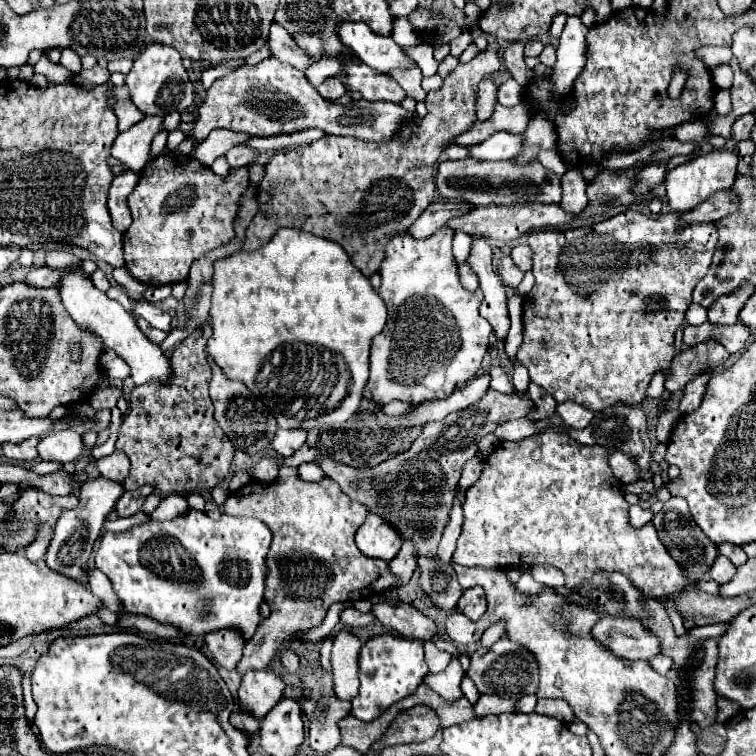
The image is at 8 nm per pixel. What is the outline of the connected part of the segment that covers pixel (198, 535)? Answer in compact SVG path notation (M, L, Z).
M189 510L189 514L177 516L169 522L151 520L145 526L133 526L125 532L105 532L95 554L95 566L107 574L125 610L151 616L159 624L179 628L183 636L237 630L247 642L253 638L261 620L259 606L265 592L265 560L269 546L271 532L257 518L233 518L223 514L219 520L211 520L205 512Z

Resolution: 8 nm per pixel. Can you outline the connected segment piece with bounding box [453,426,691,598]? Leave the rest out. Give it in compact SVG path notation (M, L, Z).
M555 426L545 428L539 434L533 434L529 438L523 438L519 442L501 442L485 460L483 460L483 472L481 478L467 490L465 494L465 504L463 504L463 514L465 514L465 522L463 522L463 530L461 536L457 540L457 550L453 554L453 562L461 564L461 566L489 566L489 568L515 568L515 566L533 566L533 564L551 564L555 568L559 568L565 574L565 586L575 588L575 586L583 586L583 582L591 582L595 572L605 572L605 574L613 574L619 572L623 576L627 576L633 586L647 598L661 598L663 594L673 594L673 592L681 592L687 590L691 584L685 580L687 578L687 570L673 560L673 556L669 554L669 550L661 544L661 540L657 538L657 530L651 522L647 522L641 528L633 528L629 522L629 504L623 498L623 484L615 478L615 474L611 472L609 466L609 456L615 452L615 448L609 446L585 446L579 444L577 440L573 440L565 430L559 430Z

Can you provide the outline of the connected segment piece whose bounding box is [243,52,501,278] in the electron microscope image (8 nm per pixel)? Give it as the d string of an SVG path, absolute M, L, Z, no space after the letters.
M479 52L479 56L475 56L469 64L459 64L459 66L445 78L445 82L443 82L443 86L441 86L439 90L427 94L427 100L425 100L427 116L421 120L421 124L419 124L419 134L417 134L417 138L411 140L411 146L399 146L397 142L365 142L365 140L353 140L353 138L343 138L343 136L325 134L323 138L319 138L317 142L313 142L313 144L309 144L309 146L299 146L299 148L293 148L293 150L287 150L287 152L277 152L277 154L267 162L267 168L265 168L267 174L265 174L265 178L263 178L263 182L259 184L259 192L257 192L259 210L257 210L255 218L251 220L251 224L249 224L249 228L247 228L247 236L245 236L245 246L243 246L243 250L257 250L257 248L261 248L261 244L265 244L265 242L271 240L273 232L277 232L277 230L283 228L283 226L291 226L291 228L305 230L305 232L311 232L311 234L315 234L315 236L321 236L321 238L329 238L329 240L339 242L339 244L347 250L347 254L351 256L353 264L355 264L367 278L369 278L371 274L375 274L375 272L379 270L383 258L385 258L387 242L389 242L395 234L405 232L405 230L421 216L421 212L433 202L433 196L435 196L435 192L433 192L435 162L437 162L439 154L445 150L445 146L447 146L453 138L457 138L459 134L463 134L463 132L467 132L467 130L471 130L471 128L475 126L475 122L477 122L477 116L475 116L477 84L479 84L483 78L491 76L493 72L499 72L499 68L501 68L501 60L499 60L495 54L487 56L487 52Z

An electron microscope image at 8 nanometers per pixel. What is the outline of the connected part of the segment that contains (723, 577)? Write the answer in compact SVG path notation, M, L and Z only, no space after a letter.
M717 556L717 560L713 562L713 566L709 568L709 576L717 582L717 584L725 584L725 582L729 582L731 578L733 578L733 574L735 574L735 566L731 564L731 560L729 558L725 558L725 556Z

